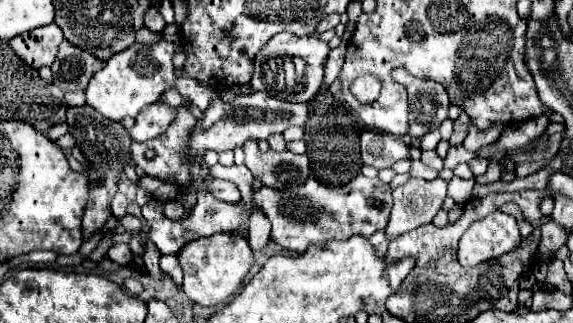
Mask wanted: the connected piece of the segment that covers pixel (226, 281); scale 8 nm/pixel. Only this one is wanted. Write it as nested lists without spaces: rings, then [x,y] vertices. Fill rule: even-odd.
[[[217,234],[201,240],[191,240],[177,254],[183,268],[183,290],[187,298],[199,306],[217,306],[233,296],[253,264],[253,254],[245,238],[237,234]]]

